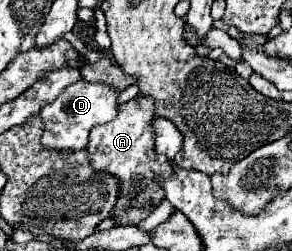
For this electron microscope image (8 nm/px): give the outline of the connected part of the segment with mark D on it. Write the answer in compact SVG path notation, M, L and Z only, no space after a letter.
M80 80L70 84L52 104L46 104L40 110L40 116L46 124L42 142L48 148L58 150L82 150L88 144L88 134L96 124L106 124L118 116L118 94L120 90L102 82Z

